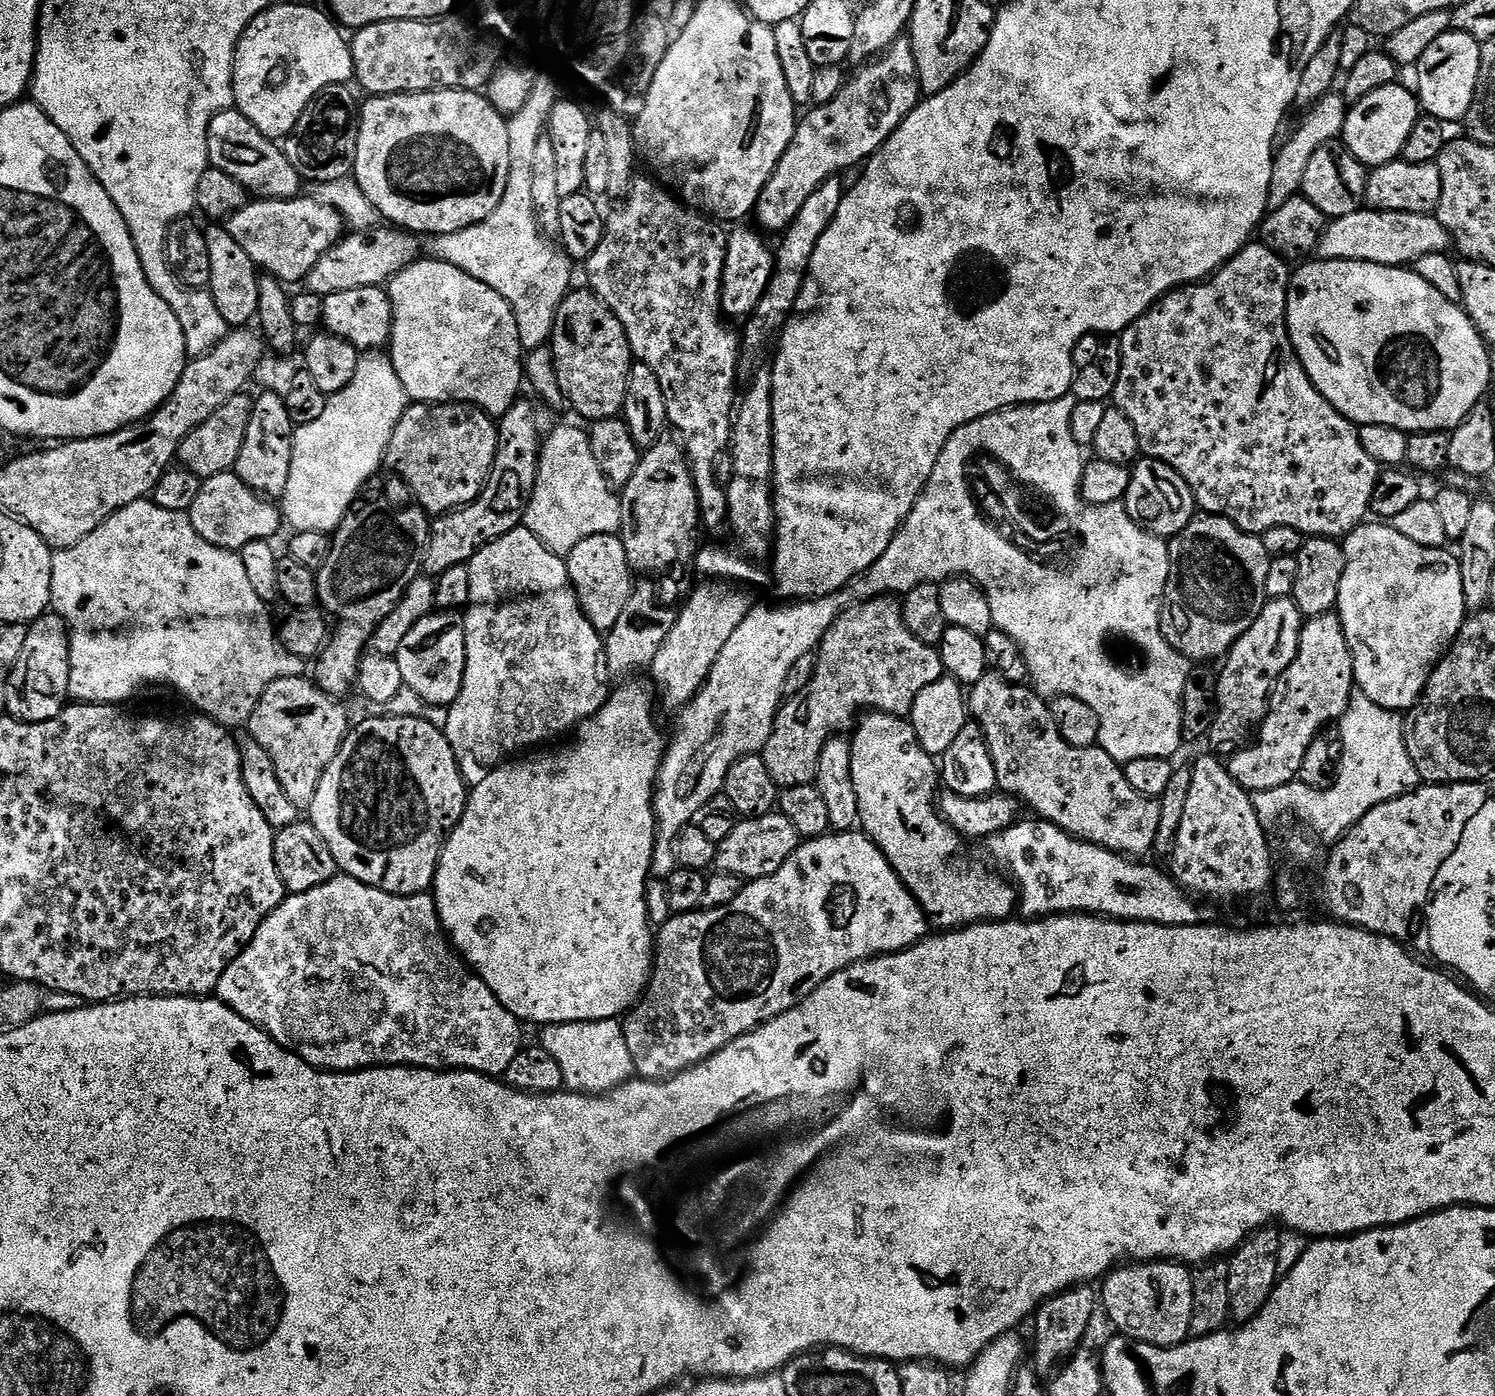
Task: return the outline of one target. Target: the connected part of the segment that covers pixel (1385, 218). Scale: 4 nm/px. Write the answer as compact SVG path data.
M1367 206L1354 214L1329 219L1315 255L1322 260L1349 260L1370 262L1391 268L1412 266L1418 258L1434 252L1448 252L1450 237L1442 222L1435 216L1423 212L1377 212Z

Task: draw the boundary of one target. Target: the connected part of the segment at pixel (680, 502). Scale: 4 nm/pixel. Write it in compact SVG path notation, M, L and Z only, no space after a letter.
M665 434L660 440L643 449L638 470L634 470L634 478L623 485L620 497L620 530L619 538L624 544L628 562L633 573L644 578L656 576L676 576L684 567L695 561L698 551L696 544L696 527L701 527L700 503L696 497L696 487L692 477L692 467L688 465L688 456L679 439Z

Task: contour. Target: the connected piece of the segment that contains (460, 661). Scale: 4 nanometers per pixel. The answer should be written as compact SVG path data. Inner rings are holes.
M433 610L410 634L396 651L396 661L403 687L414 690L418 698L443 708L461 699L466 670L466 630L464 616L456 610Z

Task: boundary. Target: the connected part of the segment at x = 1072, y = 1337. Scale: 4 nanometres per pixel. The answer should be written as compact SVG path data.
M1091 1283L1077 1284L1074 1288L1067 1288L1045 1300L1034 1313L1036 1320L1036 1345L1031 1345L1030 1358L1032 1356L1035 1370L1041 1378L1048 1378L1059 1369L1068 1357L1074 1355L1081 1347L1084 1335L1092 1324L1096 1312L1098 1316L1098 1292Z

